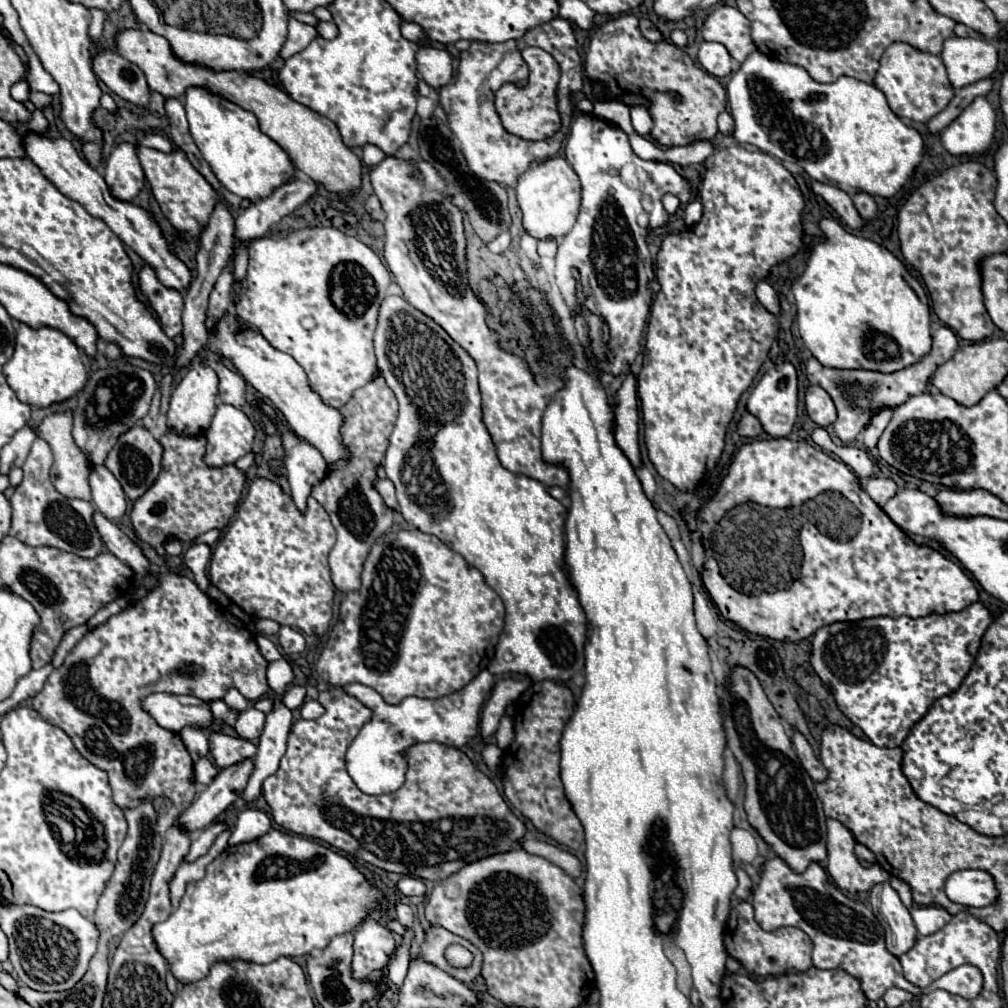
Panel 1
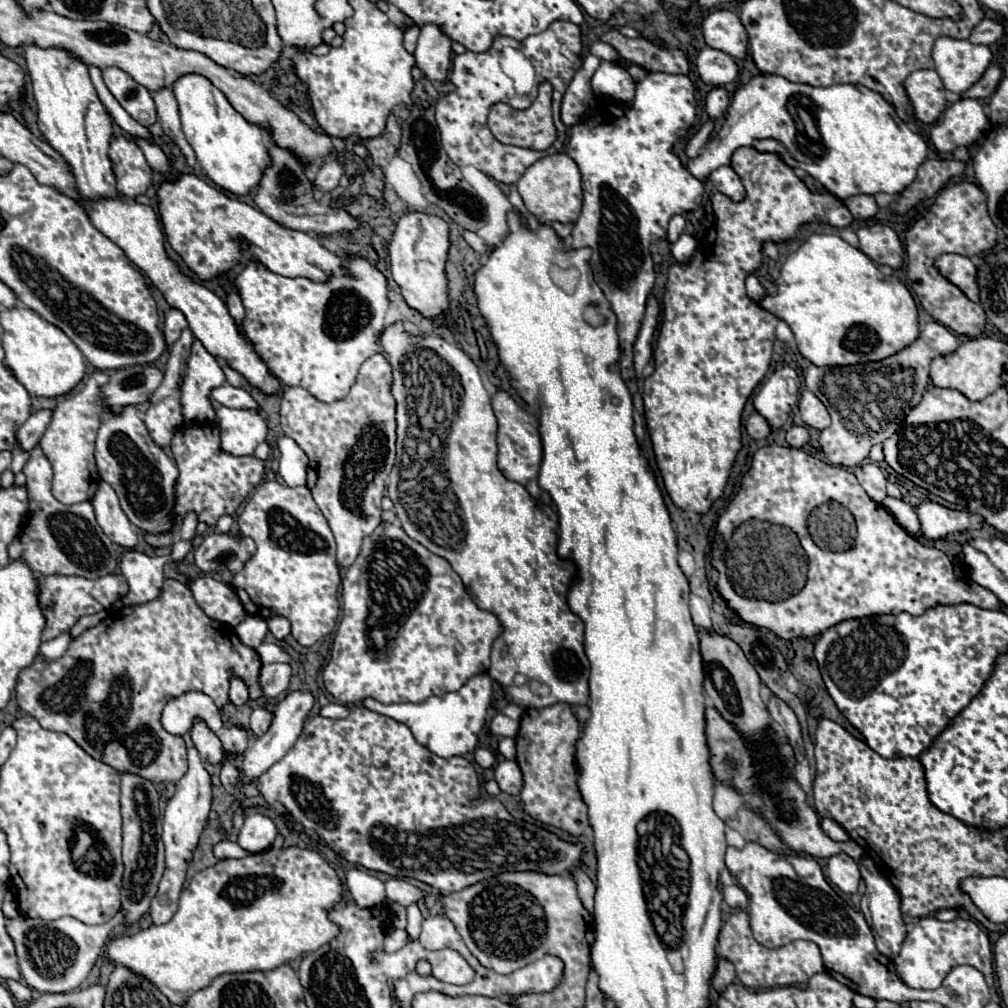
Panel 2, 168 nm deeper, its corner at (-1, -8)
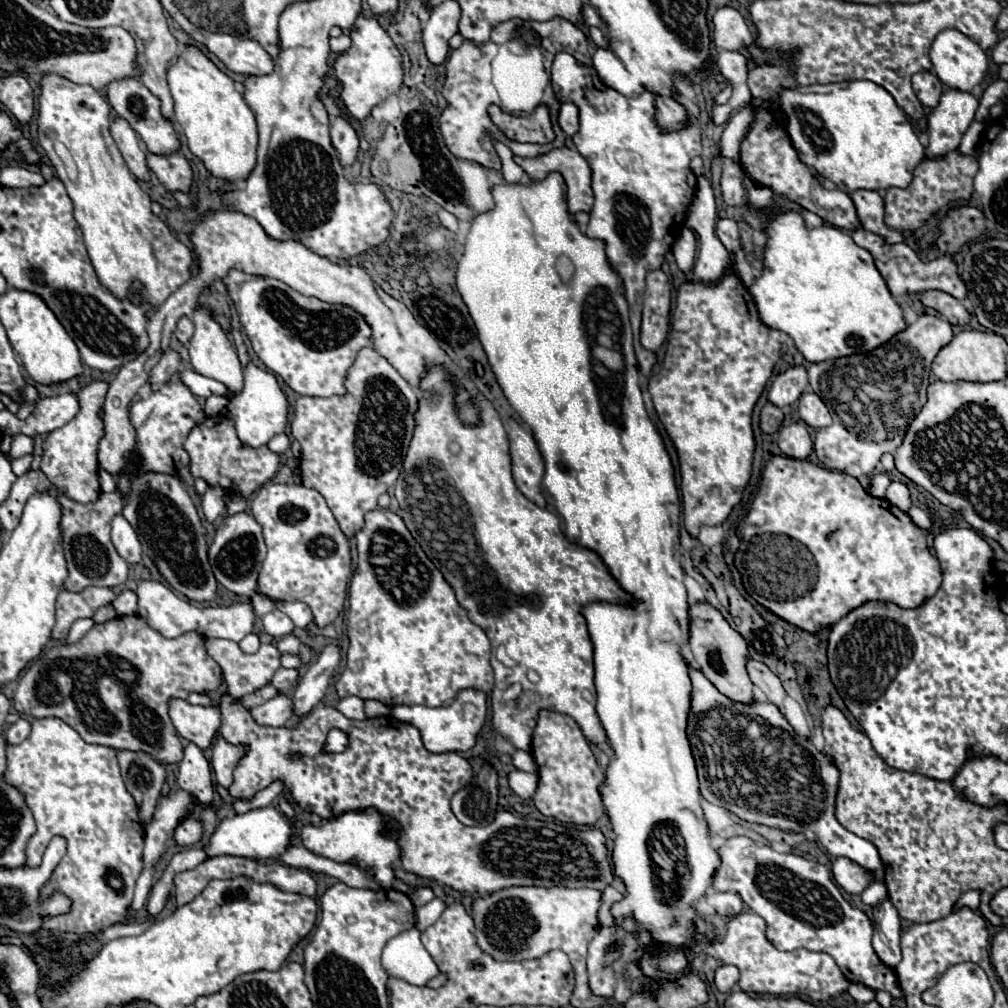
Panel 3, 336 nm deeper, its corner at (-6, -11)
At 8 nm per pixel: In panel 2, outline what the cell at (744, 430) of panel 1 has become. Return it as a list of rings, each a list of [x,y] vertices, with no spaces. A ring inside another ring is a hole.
[[[753,412],[753,414],[747,418],[747,422],[745,422],[745,430],[747,430],[747,434],[749,434],[751,438],[755,438],[755,440],[767,438],[769,432],[771,432],[767,420],[765,420],[763,416],[759,416],[757,412]]]

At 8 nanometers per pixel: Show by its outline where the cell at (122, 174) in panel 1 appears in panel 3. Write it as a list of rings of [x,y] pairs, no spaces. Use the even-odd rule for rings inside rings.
[[[116,117],[110,123],[110,135],[116,141],[128,169],[136,175],[136,179],[148,181],[150,175],[148,175],[148,165],[146,165],[146,153],[140,145],[138,135],[132,131],[132,127],[128,127],[128,121]]]

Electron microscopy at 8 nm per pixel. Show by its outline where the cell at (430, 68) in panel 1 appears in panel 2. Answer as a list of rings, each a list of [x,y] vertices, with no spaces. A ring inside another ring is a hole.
[[[425,24],[419,34],[415,60],[431,82],[443,82],[451,66],[451,40],[433,24]]]

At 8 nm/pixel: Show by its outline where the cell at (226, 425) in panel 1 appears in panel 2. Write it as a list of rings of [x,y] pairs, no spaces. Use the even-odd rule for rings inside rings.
[[[221,406],[217,410],[217,424],[221,430],[221,450],[231,456],[249,456],[255,446],[267,436],[267,420],[253,410],[231,410]]]

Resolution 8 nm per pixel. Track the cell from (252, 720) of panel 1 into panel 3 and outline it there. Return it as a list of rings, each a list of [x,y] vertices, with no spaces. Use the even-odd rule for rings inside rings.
[[[278,693],[266,703],[250,709],[250,713],[258,725],[268,725],[268,727],[284,727],[294,719],[292,699],[284,693]]]

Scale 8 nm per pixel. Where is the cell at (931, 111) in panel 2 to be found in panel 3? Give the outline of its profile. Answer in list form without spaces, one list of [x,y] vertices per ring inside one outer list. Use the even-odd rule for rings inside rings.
[[[920,71],[912,77],[912,89],[922,105],[936,107],[936,99],[940,99],[940,91],[944,91],[940,79],[932,71]]]

